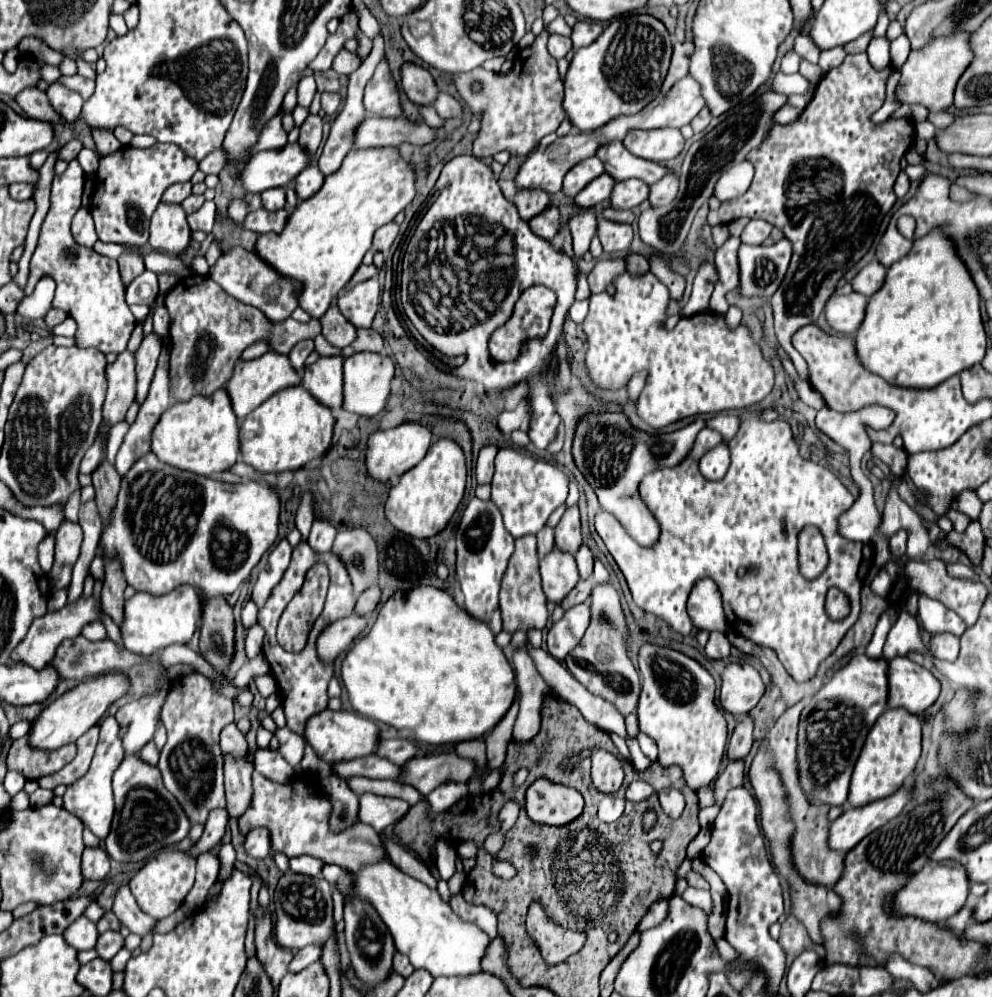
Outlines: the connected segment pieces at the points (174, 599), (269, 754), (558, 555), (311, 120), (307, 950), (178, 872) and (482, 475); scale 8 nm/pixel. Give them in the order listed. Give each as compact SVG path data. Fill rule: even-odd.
M178 586L170 594L162 596L136 592L124 604L124 620L120 626L120 634L128 650L150 656L170 644L186 644L192 638L198 620L200 620L200 596L192 586Z
M258 748L254 752L254 768L272 782L288 782L292 778L292 768L284 762L280 752L274 752L270 748Z
M554 548L544 560L540 560L540 576L546 600L560 604L562 598L578 582L578 568L574 556Z
M308 114L304 124L300 126L300 140L298 142L314 154L316 148L320 146L320 140L322 140L322 118L318 114Z
M310 944L310 946L304 946L302 950L298 950L296 956L294 956L294 960L290 962L290 970L292 970L292 972L298 972L298 970L306 968L308 964L316 962L316 960L320 958L320 950L322 950L322 948L320 948L318 944Z
M168 846L160 850L156 856L152 856L128 884L140 910L150 914L156 920L162 920L172 912L176 912L194 884L194 866L196 866L196 860L186 856L176 846Z
M484 446L476 460L476 478L478 484L490 484L494 476L494 456L498 448L496 446Z

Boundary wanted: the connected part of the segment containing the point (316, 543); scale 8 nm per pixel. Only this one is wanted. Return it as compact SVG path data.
M316 520L312 524L312 530L310 530L310 536L308 536L308 544L314 552L322 554L322 552L328 552L332 548L332 542L334 542L334 536L336 536L336 528L328 522L322 522L322 520Z

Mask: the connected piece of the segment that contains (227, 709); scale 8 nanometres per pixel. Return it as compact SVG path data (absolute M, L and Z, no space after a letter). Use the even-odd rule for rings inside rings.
M190 674L172 680L170 694L162 708L162 722L168 732L168 742L160 752L158 768L164 786L178 798L190 824L206 824L208 814L216 808L226 808L222 752L218 744L220 730L234 720L232 698L218 696L212 684L202 674Z

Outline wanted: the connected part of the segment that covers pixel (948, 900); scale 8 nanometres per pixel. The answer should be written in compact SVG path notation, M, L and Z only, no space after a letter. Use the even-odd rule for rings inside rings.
M928 862L894 896L890 906L896 906L896 914L908 914L908 916L916 916L928 922L942 924L964 906L968 892L970 892L970 880L966 878L966 870L962 870L962 866L958 864L948 866L948 862Z

